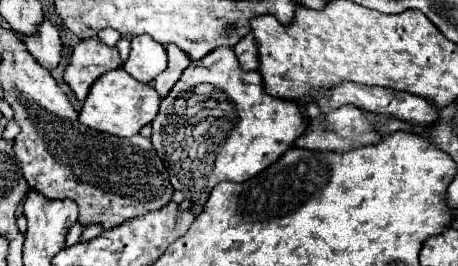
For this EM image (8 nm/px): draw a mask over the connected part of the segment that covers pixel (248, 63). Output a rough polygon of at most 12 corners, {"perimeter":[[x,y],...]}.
{"perimeter":[[245,35],[233,49],[241,69],[257,69],[255,39]]}

